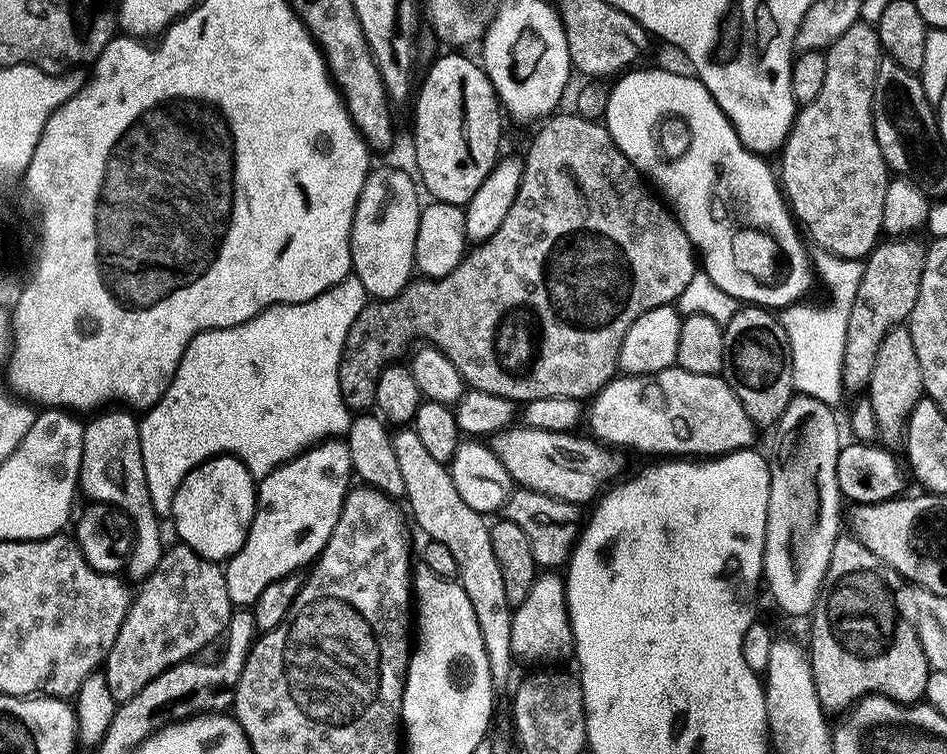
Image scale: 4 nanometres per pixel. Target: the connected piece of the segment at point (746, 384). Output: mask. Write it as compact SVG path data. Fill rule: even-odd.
M755 306L741 307L733 320L724 328L722 375L734 390L734 394L738 394L738 402L742 402L746 414L750 414L750 422L754 422L757 429L775 429L797 395L792 352L794 352L794 346L787 338L781 317L773 314L769 309Z

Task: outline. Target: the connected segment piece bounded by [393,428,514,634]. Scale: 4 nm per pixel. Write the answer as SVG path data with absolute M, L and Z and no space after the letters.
M399 429L393 435L393 441L404 477L402 491L408 495L407 507L414 524L416 519L417 526L425 532L428 540L442 542L442 546L453 552L454 559L458 562L458 582L466 590L470 606L474 606L474 614L482 631L486 634L511 633L514 609L510 598L506 598L506 586L502 579L502 569L498 566L498 558L494 558L489 521L462 500L449 467L437 462L427 451L415 429Z

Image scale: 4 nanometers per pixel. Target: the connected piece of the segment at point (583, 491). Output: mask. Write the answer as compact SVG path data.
M514 426L493 437L492 449L515 485L565 500L568 504L585 506L588 503L591 505L609 485L620 478L618 476L625 470L626 460L621 451L590 438L578 437L571 433Z

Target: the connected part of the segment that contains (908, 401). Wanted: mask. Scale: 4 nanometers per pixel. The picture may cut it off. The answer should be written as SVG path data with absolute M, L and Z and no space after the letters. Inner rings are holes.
M901 326L890 332L878 352L874 374L868 387L868 399L878 417L879 441L890 450L905 445L909 418L920 400L925 397L922 366L914 348L911 329Z

